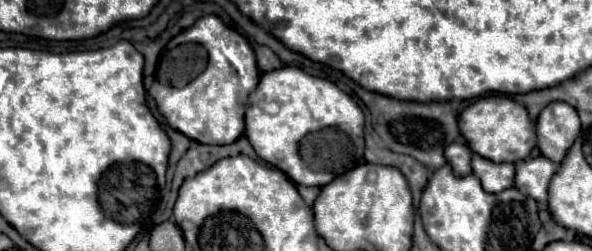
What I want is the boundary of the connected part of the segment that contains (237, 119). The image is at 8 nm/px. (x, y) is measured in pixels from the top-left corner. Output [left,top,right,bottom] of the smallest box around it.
[150,16,260,144]

